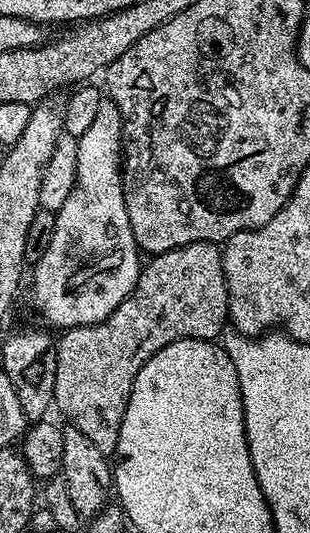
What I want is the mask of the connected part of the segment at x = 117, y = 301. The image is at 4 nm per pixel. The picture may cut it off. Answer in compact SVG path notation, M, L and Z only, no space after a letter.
M104 97L100 101L88 133L77 136L77 141L74 188L55 214L52 241L48 249L44 249L44 257L40 257L40 261L32 267L34 307L51 323L51 328L58 327L57 329L87 327L107 319L134 291L140 270L138 242L134 239L132 225L128 221L128 209L124 205L122 118L120 109L116 109L110 98Z

